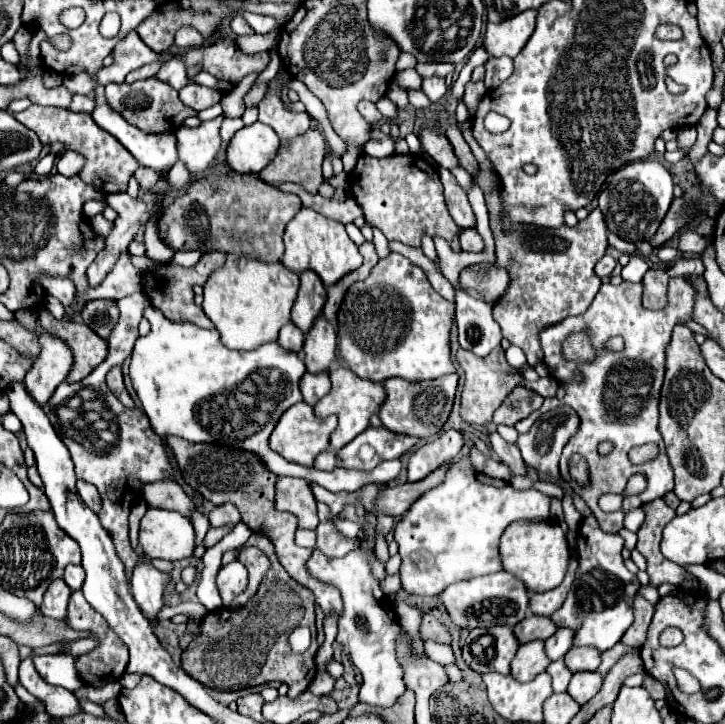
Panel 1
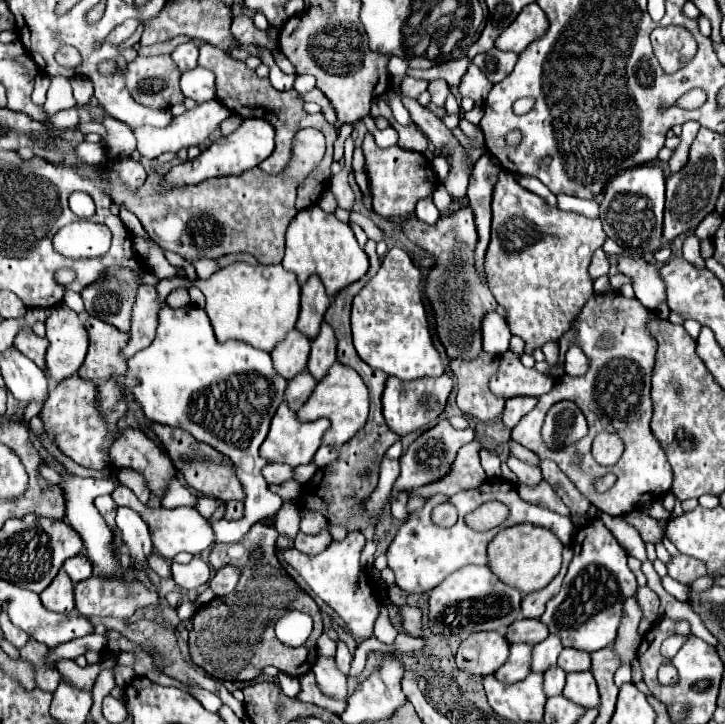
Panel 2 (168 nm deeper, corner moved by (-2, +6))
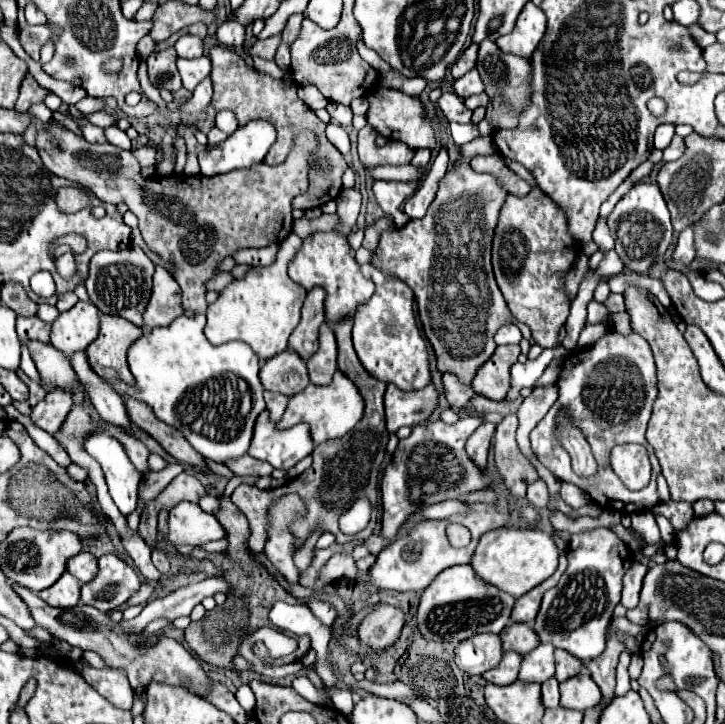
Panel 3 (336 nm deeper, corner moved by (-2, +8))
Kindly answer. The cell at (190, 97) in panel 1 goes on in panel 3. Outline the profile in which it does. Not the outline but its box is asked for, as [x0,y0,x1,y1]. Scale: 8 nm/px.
[178,56,210,92]

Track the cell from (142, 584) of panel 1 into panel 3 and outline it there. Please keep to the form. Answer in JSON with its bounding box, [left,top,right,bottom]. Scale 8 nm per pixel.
[84,434,142,516]

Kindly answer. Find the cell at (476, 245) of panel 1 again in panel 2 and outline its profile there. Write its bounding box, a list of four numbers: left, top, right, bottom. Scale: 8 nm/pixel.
[402,206,496,360]

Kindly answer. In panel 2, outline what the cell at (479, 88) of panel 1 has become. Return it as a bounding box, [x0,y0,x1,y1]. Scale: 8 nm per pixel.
[408,56,470,88]

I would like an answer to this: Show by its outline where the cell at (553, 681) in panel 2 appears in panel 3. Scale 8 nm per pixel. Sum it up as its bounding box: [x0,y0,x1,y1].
[542,678,560,708]

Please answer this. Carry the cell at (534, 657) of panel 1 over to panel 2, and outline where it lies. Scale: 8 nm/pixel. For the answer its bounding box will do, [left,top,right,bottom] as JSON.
[494,644,532,684]

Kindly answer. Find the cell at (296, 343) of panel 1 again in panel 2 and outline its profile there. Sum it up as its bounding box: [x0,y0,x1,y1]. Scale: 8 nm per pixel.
[272,330,310,380]

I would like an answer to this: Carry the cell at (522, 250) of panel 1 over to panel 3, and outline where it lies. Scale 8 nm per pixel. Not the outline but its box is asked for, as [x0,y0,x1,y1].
[494,188,580,348]

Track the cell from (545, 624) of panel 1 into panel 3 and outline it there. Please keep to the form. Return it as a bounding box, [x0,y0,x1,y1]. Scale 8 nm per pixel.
[500,622,540,656]

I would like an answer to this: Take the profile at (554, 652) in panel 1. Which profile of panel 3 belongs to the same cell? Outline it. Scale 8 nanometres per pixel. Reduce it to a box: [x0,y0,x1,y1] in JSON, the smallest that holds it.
[520,644,554,682]

